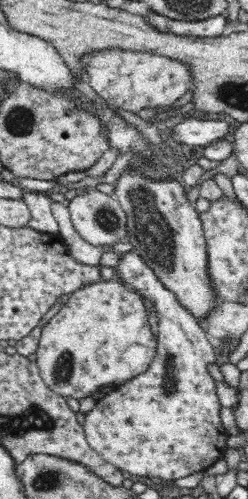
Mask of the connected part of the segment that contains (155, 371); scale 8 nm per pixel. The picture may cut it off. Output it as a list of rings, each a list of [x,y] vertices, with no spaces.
[[[115,249],[115,252],[119,256],[117,265],[114,268],[117,281],[123,283],[127,289],[137,292],[141,297],[143,297],[149,307],[154,308],[157,317],[158,346],[156,349],[156,356],[153,358],[151,365],[143,373],[135,376],[132,380],[123,382],[117,387],[109,388],[102,395],[96,396],[93,408],[84,415],[85,421],[83,421],[82,425],[84,435],[86,436],[90,447],[100,457],[103,457],[104,461],[115,465],[115,467],[121,471],[123,470],[124,472],[129,472],[139,477],[149,477],[151,479],[153,479],[153,477],[161,477],[161,479],[181,479],[182,477],[193,475],[193,473],[203,472],[204,470],[207,470],[207,467],[211,467],[213,463],[220,460],[220,458],[225,454],[225,451],[228,450],[226,442],[229,435],[226,433],[221,423],[221,419],[219,418],[219,407],[222,405],[219,403],[217,392],[215,392],[215,382],[213,382],[214,378],[207,372],[207,365],[209,365],[209,363],[216,363],[213,346],[211,346],[205,336],[204,325],[201,325],[200,322],[196,320],[196,317],[193,317],[192,313],[188,311],[184,305],[179,303],[177,296],[172,291],[169,291],[163,283],[159,281],[155,272],[149,267],[149,265],[147,265],[146,261],[143,261],[143,258],[137,251],[131,249],[122,253]]]

